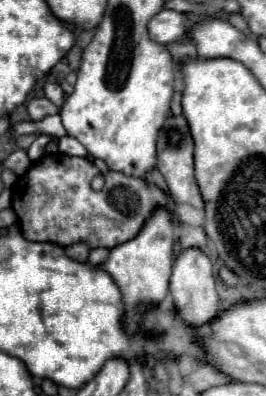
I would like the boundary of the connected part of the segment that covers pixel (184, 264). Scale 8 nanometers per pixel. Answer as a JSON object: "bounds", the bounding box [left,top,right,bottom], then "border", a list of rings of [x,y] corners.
{"bounds":[170,248,220,328],"border":[[[196,248],[184,250],[172,268],[172,278],[170,278],[170,292],[174,296],[174,310],[180,316],[180,320],[190,326],[190,328],[200,328],[204,324],[214,322],[220,318],[220,300],[216,294],[214,286],[214,274],[212,274],[212,262],[208,260],[206,254],[202,254]]]}

